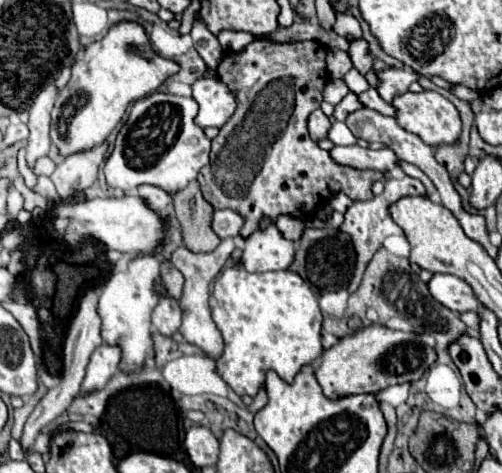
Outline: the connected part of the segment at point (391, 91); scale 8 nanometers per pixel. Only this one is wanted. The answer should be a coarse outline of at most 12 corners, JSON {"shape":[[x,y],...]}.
{"shape":[[380,59],[374,69],[382,81],[378,93],[388,103],[408,91],[420,75],[408,65],[392,69]]}

